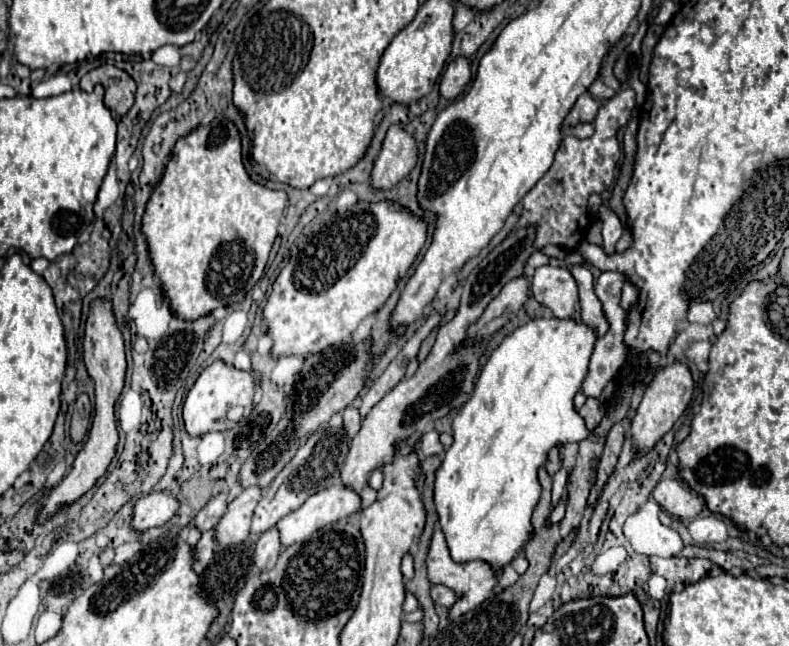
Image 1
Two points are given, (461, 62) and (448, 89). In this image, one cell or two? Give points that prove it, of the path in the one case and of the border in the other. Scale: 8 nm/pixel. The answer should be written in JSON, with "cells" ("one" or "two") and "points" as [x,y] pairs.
{"cells":"one","points":[[454,73]]}

